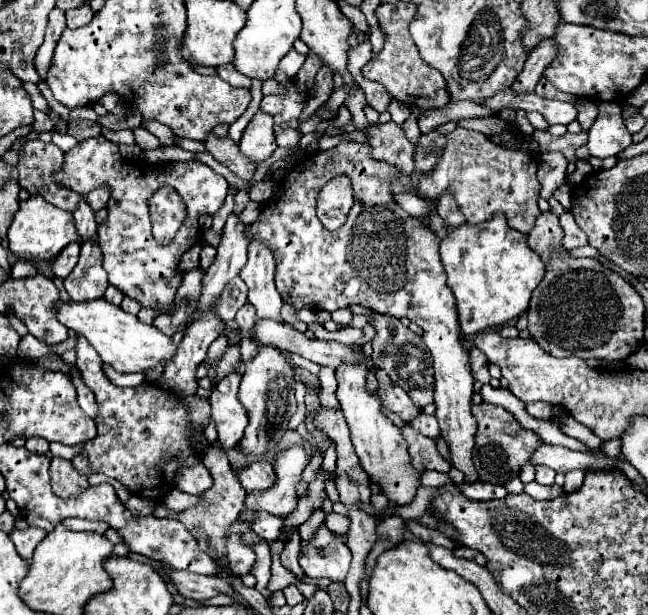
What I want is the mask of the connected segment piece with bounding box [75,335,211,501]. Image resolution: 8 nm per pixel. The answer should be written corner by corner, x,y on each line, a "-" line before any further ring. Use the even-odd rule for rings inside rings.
77,337
77,369
81,371
81,377
85,379
85,385
95,393
99,411
97,411
97,437
93,441
85,443
85,451
89,457
89,467
91,473
103,473
111,479
117,479
119,483
123,483
133,495
145,497
145,499
163,499
171,489
173,489
173,477
175,471
185,467
185,465
195,465
199,463
199,457
193,455
193,447
189,443
189,425
201,425
205,427
209,421
209,401
203,397
189,397
189,399
175,399
173,395
165,393
165,389
145,383
141,387
135,389
121,389
115,387
107,375
103,373
103,363
97,355
97,351
93,351
93,347
89,345
89,341
85,337

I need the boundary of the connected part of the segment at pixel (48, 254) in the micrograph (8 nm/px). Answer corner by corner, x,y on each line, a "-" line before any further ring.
33,195
27,201
21,201
19,211
13,217
13,223
7,231
7,241
9,241
9,251
17,255
19,259
25,261
51,261
59,255
59,251
69,245
79,241
75,219
69,211
53,207
45,197

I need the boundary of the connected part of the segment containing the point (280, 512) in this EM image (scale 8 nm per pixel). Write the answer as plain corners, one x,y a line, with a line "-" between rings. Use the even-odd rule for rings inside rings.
293,445
275,457
275,483
265,491
249,491
245,499
245,509
241,511
241,519
251,525
251,519
257,511
267,511
277,517
289,515
297,507
297,483
301,481
301,473
309,463
309,455
305,447

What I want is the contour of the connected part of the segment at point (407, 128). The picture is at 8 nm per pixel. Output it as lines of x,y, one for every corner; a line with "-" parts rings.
417,119
407,120
403,125
405,135
413,145
417,145
419,137
421,136
420,129
418,127

